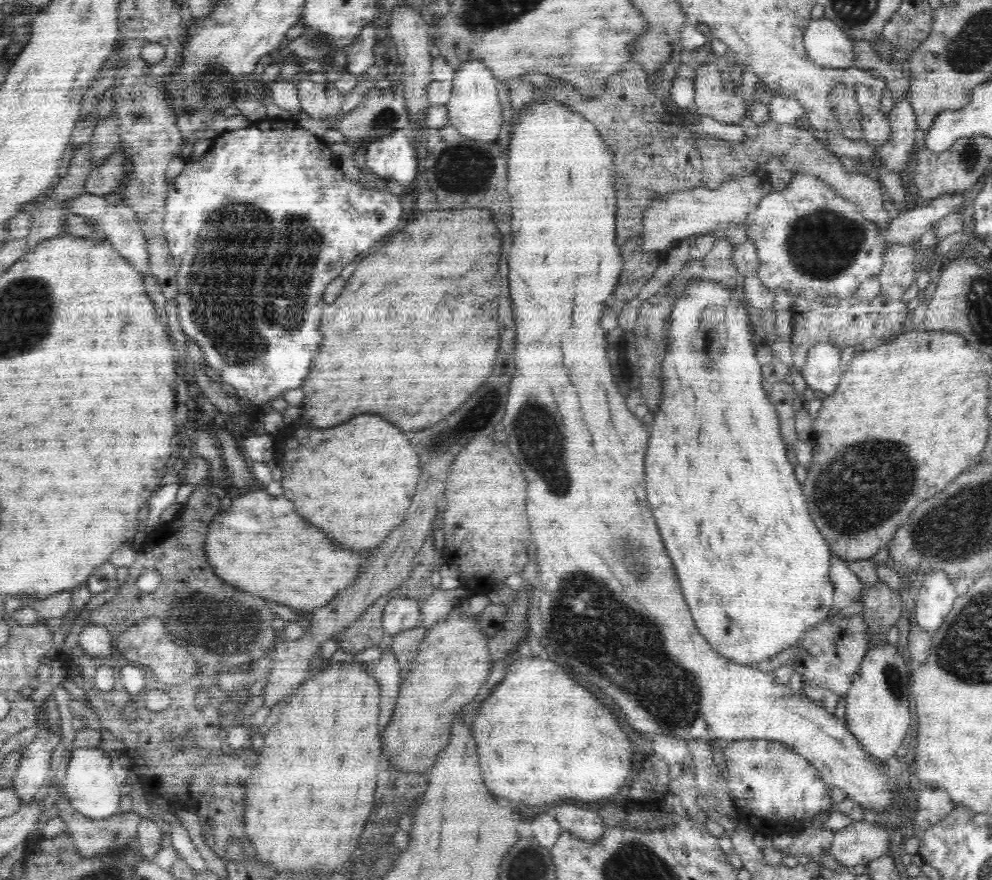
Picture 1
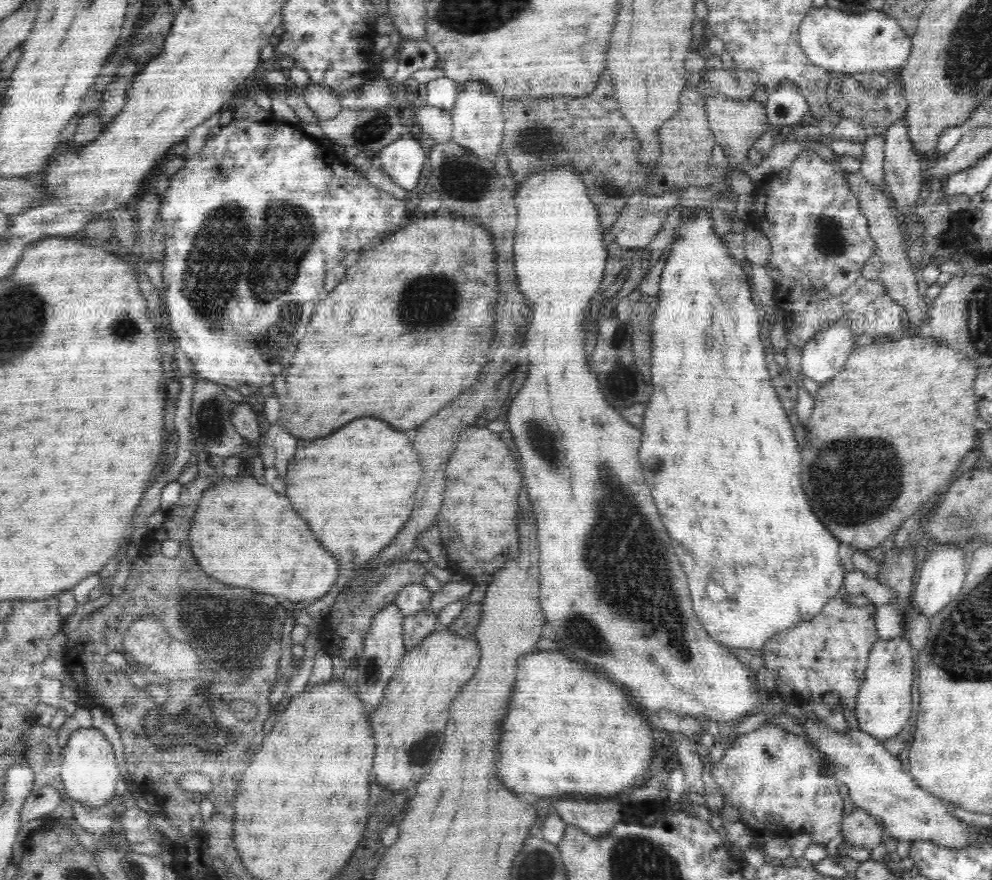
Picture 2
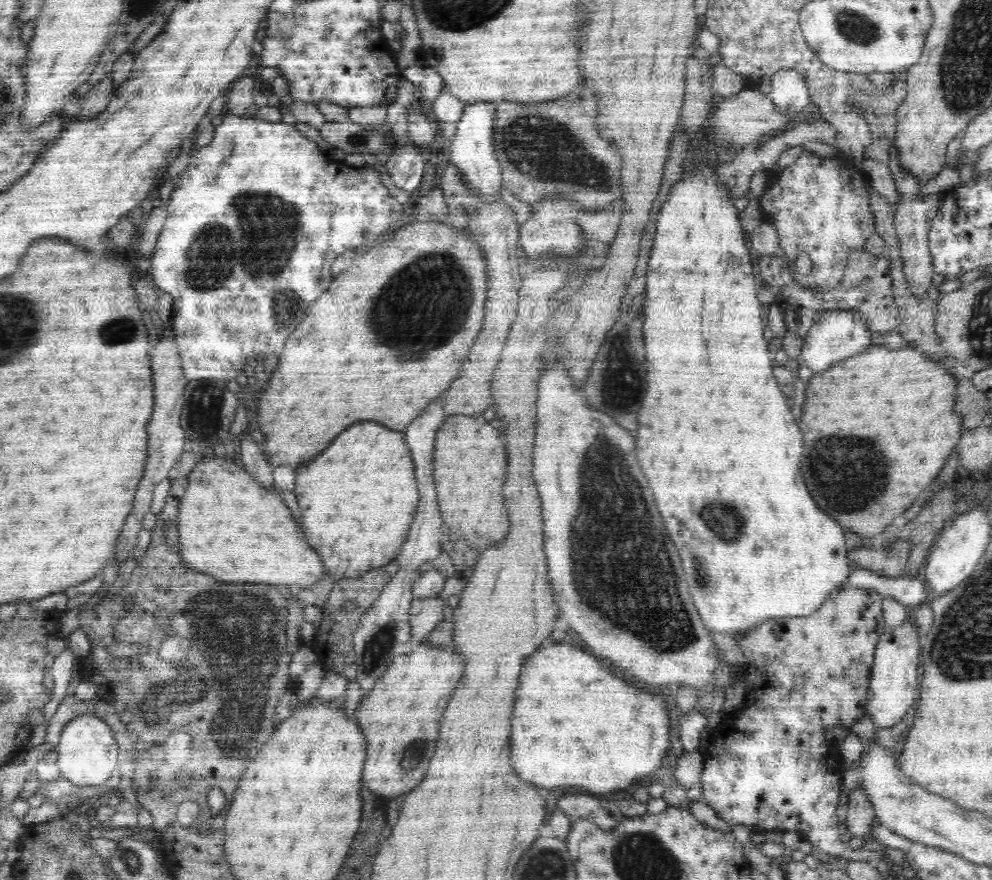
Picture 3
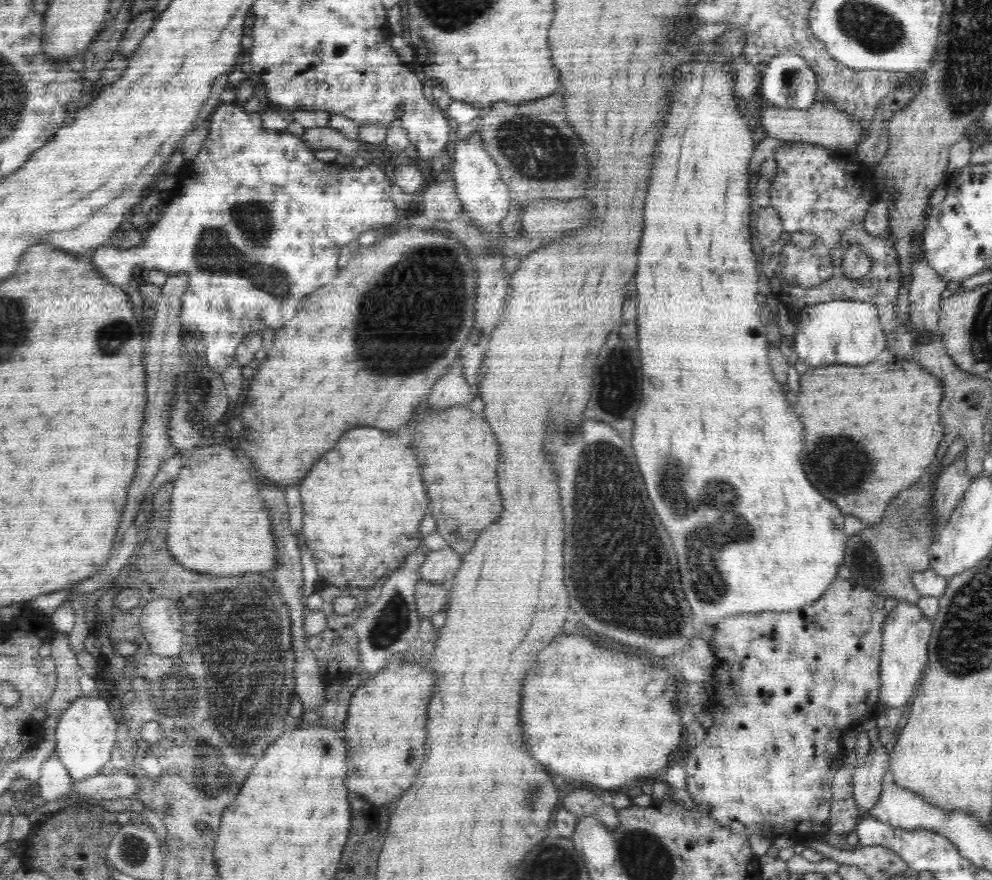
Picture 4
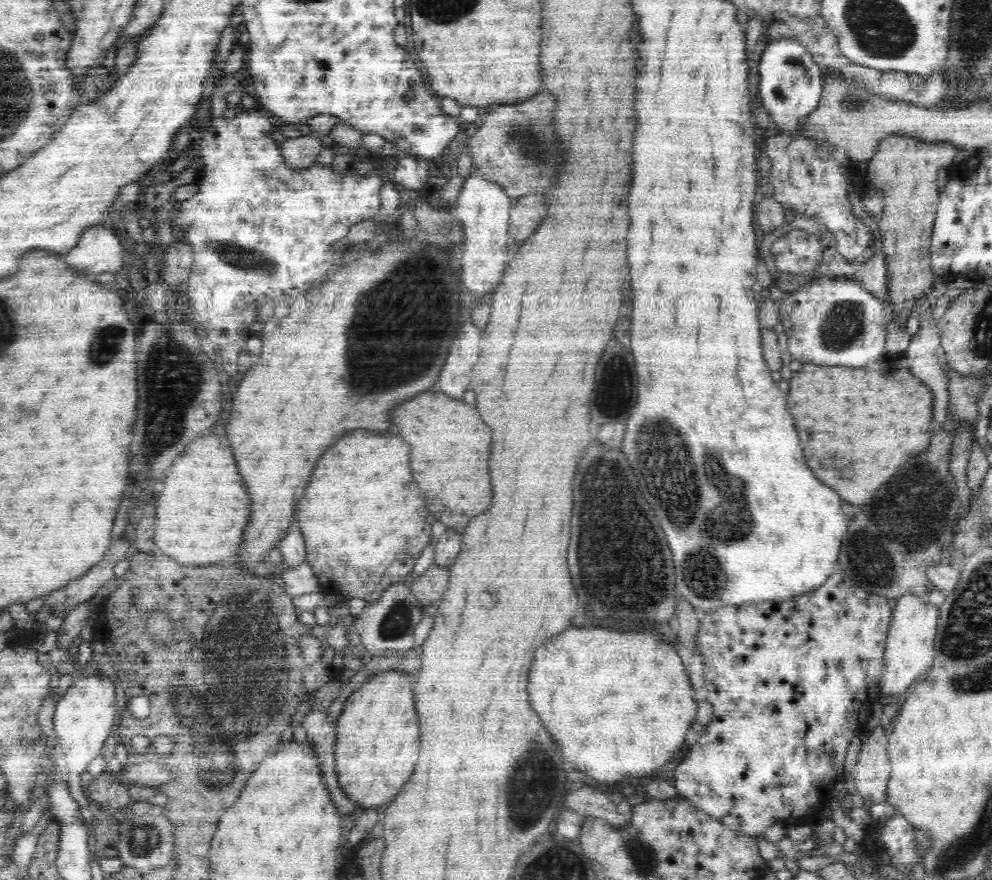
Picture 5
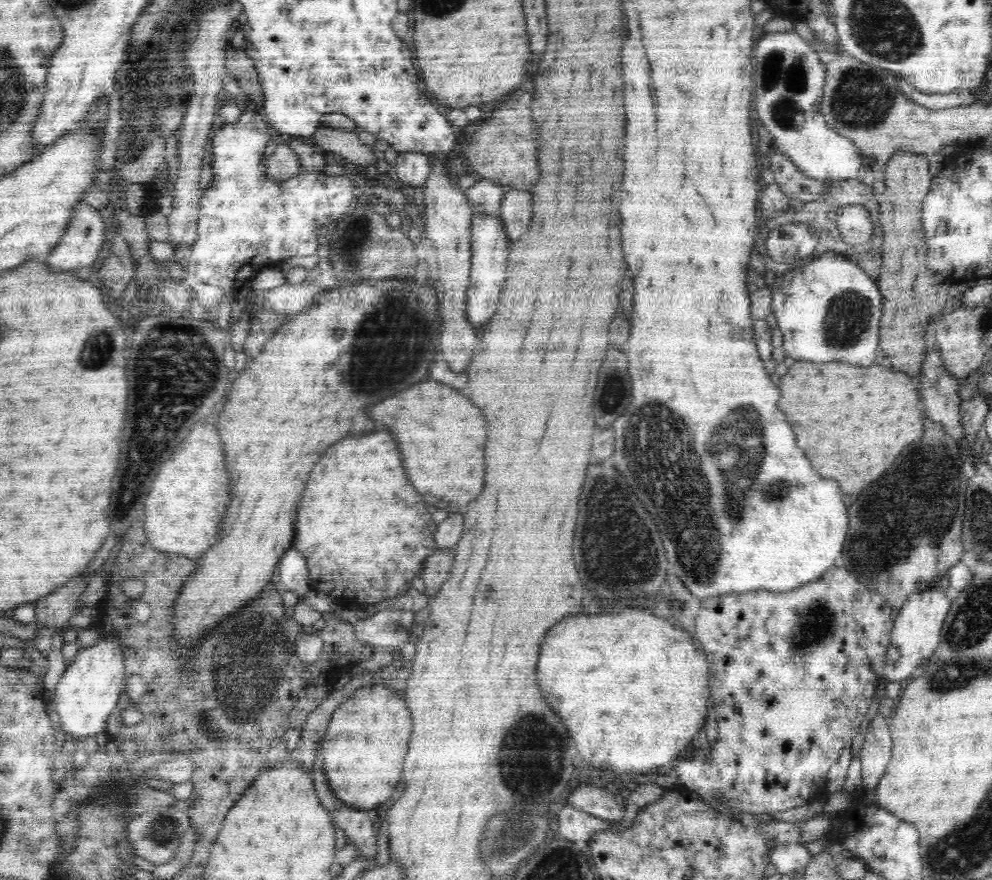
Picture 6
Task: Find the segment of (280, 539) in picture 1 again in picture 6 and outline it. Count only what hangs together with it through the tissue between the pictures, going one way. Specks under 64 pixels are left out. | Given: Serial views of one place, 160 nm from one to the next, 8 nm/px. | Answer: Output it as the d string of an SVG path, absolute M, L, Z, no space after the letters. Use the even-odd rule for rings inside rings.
M198 422L190 430L170 460L164 462L160 474L152 482L152 490L143 509L143 531L156 550L176 553L186 558L200 558L208 548L216 546L222 518L230 502L230 478L224 466L224 446L212 424Z

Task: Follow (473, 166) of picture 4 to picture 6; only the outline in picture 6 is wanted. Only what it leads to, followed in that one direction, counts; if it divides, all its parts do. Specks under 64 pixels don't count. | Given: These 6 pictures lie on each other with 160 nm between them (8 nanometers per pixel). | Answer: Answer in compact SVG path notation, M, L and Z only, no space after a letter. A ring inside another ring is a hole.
M481 212L473 213L470 229L471 269L469 287L466 290L466 317L468 317L468 323L478 331L480 331L480 324L486 324L496 312L500 290L506 282L508 246L510 246L510 240L506 238L504 223L499 216Z

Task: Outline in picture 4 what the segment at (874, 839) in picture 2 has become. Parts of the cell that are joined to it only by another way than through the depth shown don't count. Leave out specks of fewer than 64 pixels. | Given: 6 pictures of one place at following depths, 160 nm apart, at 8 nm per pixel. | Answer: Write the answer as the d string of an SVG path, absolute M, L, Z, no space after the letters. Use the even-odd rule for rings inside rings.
M877 740L871 744L866 762L854 773L853 797L862 815L869 815L878 802L883 789L882 782L889 771L890 763L888 751Z

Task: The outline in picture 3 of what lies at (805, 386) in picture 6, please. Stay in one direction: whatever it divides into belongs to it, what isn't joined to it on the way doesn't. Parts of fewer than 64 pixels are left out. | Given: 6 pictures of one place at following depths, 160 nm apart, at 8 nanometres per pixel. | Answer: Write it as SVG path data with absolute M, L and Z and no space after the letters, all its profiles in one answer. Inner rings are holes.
M872 346L822 374L813 374L807 386L808 400L799 422L806 446L802 456L804 482L820 510L832 514L844 531L878 540L884 528L938 478L946 458L960 442L964 430L962 418L954 412L956 378L944 360L934 360L910 346L904 350Z

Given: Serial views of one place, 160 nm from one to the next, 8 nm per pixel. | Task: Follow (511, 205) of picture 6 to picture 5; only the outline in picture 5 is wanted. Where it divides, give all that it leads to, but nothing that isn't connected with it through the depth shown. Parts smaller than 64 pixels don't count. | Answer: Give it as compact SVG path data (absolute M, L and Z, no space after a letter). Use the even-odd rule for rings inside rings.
M527 194L514 200L510 208L509 234L511 240L523 242L530 238L548 212L544 194Z

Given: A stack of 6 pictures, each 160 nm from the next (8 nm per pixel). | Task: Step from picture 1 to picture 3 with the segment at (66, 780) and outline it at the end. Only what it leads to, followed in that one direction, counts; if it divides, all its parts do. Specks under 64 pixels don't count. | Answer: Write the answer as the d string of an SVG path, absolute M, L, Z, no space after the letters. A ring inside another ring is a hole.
M82 714L68 722L60 734L60 742L56 746L57 765L61 778L69 780L74 786L102 786L112 776L116 762L118 764L118 745L114 739L114 733L108 723L96 717L94 714Z

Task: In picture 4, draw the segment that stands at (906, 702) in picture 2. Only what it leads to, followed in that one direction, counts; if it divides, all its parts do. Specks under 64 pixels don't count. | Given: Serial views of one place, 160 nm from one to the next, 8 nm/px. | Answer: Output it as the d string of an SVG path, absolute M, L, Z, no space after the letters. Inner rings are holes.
M896 602L883 626L880 657L879 702L890 708L906 710L915 694L915 688L923 678L923 670L929 661L932 646L933 623L925 617L918 605Z

